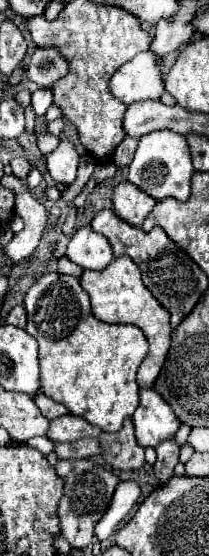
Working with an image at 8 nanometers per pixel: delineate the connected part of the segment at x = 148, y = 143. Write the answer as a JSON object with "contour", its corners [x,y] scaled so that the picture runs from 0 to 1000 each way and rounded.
{"contour":[[[742,234],[722,241],[694,241],[665,252],[665,263],[646,270],[646,284],[617,295],[617,327],[732,353],[742,360],[780,360],[799,353],[847,360],[895,360],[914,342],[914,317],[923,317],[923,295],[914,295],[914,273],[885,245],[856,245],[818,234]]]}

